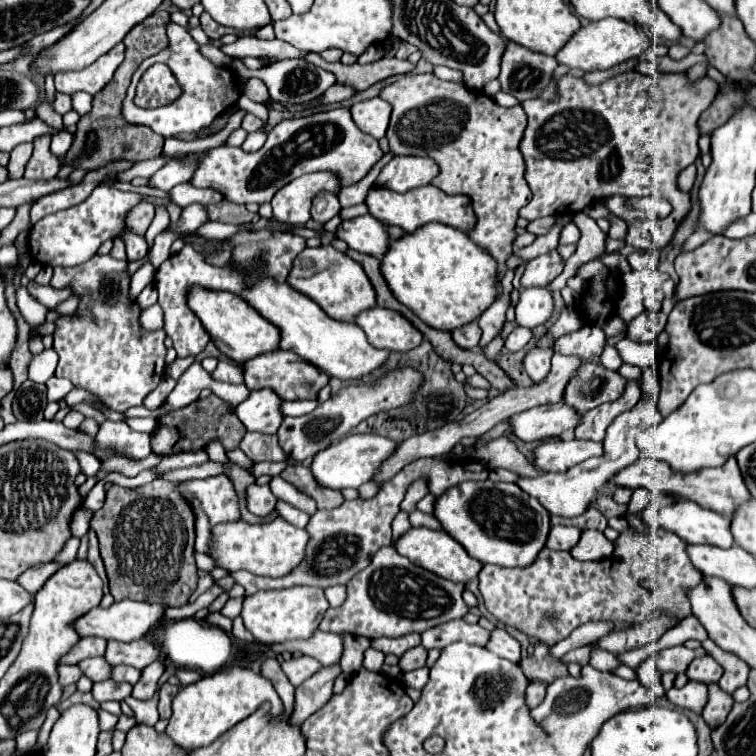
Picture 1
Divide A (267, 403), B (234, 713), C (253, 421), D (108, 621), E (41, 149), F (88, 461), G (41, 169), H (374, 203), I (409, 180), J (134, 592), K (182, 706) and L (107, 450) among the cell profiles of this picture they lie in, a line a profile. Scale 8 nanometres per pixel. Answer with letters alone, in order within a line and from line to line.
A C
B K
D
E G
F
H
I
J
L

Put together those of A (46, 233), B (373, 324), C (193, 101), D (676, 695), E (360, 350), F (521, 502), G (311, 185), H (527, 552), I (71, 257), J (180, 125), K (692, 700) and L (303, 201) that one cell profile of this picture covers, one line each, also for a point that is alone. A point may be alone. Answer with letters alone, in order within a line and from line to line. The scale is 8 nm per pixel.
A I
B
C J
D K
E
F H
G L

